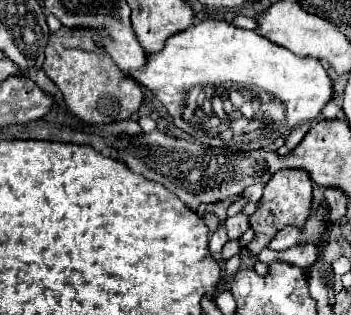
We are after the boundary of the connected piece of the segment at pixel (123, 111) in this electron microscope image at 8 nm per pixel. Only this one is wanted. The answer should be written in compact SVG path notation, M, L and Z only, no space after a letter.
M62 26L48 40L42 68L62 92L68 110L84 122L110 124L126 120L140 108L144 92L134 80L128 80L128 76L112 62L108 52L94 42L90 32L90 28Z

